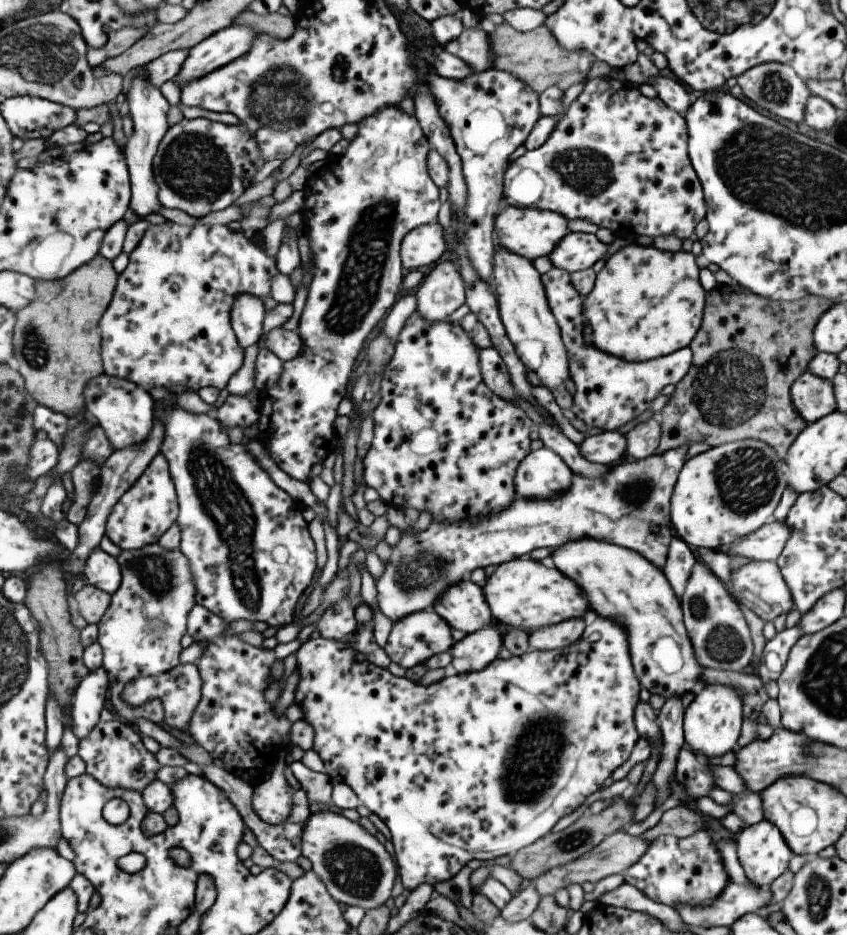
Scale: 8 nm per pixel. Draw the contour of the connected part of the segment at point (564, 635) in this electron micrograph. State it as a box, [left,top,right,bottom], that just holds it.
[528,617,585,651]

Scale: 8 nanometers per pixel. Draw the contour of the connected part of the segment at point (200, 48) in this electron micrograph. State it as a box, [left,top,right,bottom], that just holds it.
[172,24,256,90]

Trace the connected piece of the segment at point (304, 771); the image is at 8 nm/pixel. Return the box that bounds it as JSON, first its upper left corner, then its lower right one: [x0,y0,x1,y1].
[287,761,333,805]

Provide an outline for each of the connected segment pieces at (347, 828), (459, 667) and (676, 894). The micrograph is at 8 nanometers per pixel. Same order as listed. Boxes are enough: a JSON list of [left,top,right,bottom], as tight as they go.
[[301,811,397,910],[451,626,501,673],[623,829,728,909]]

